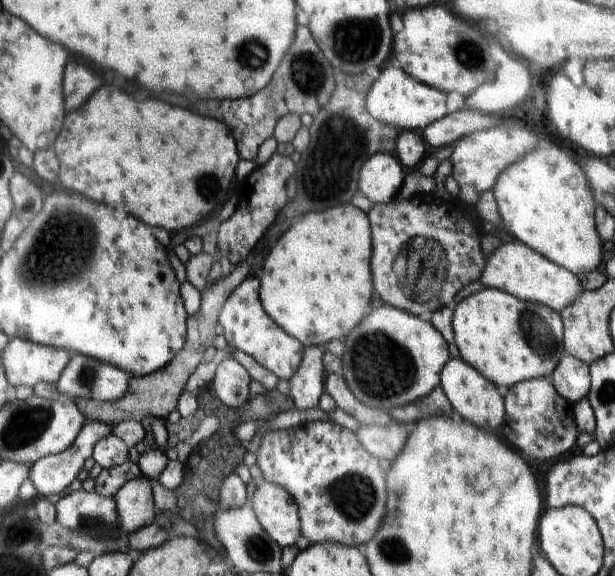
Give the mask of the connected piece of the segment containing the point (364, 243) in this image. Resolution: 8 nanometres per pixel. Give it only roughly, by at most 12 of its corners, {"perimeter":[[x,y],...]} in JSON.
{"perimeter":[[306,213],[261,303],[304,346],[342,340],[374,291],[368,217]]}

